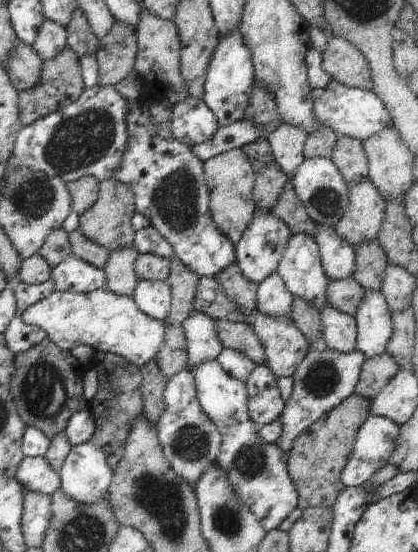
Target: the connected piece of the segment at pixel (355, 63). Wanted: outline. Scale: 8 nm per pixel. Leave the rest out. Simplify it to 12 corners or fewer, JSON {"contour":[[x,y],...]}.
{"contour":[[328,36],[322,68],[340,84],[372,91],[371,68],[342,37]]}

